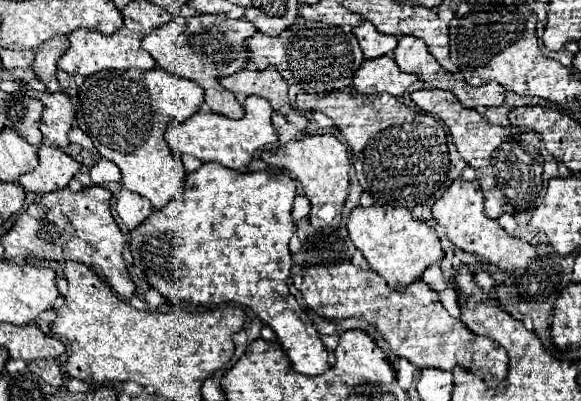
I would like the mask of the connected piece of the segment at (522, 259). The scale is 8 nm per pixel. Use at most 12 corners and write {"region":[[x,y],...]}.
{"region":[[454,179],[432,215],[456,247],[506,273],[536,257],[486,217],[478,181]]}

